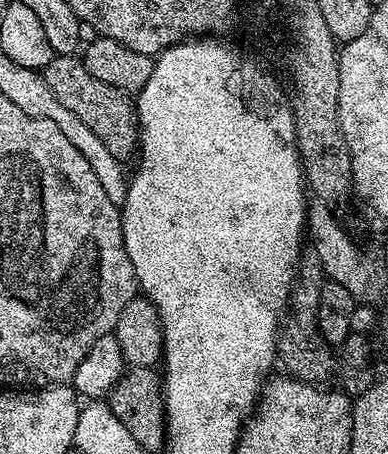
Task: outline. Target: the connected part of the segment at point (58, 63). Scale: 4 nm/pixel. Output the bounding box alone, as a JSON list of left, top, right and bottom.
[41,54,138,160]

